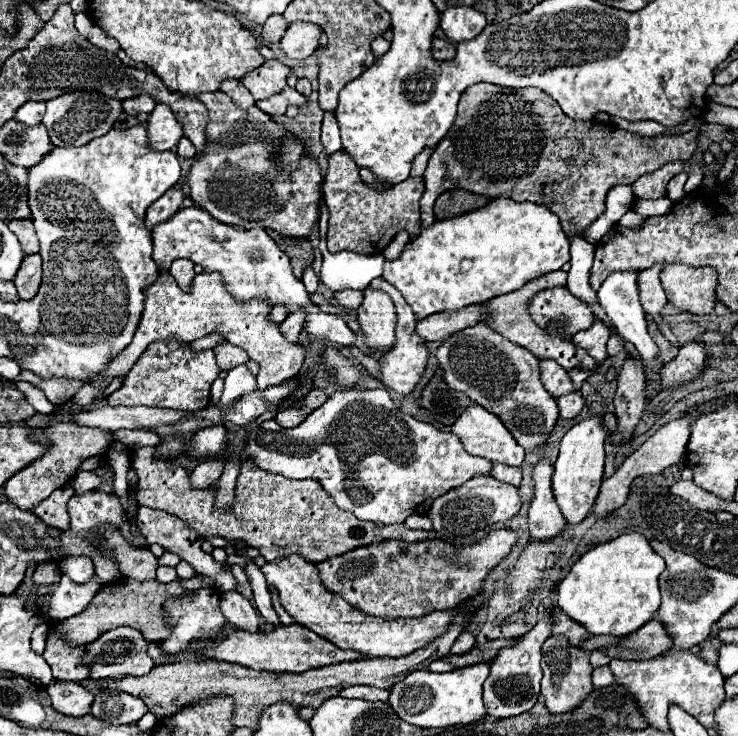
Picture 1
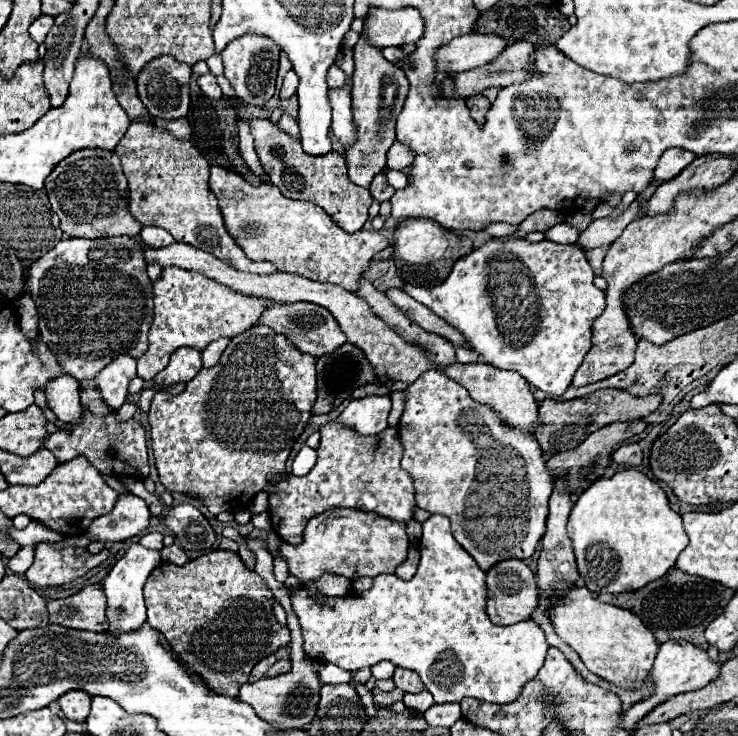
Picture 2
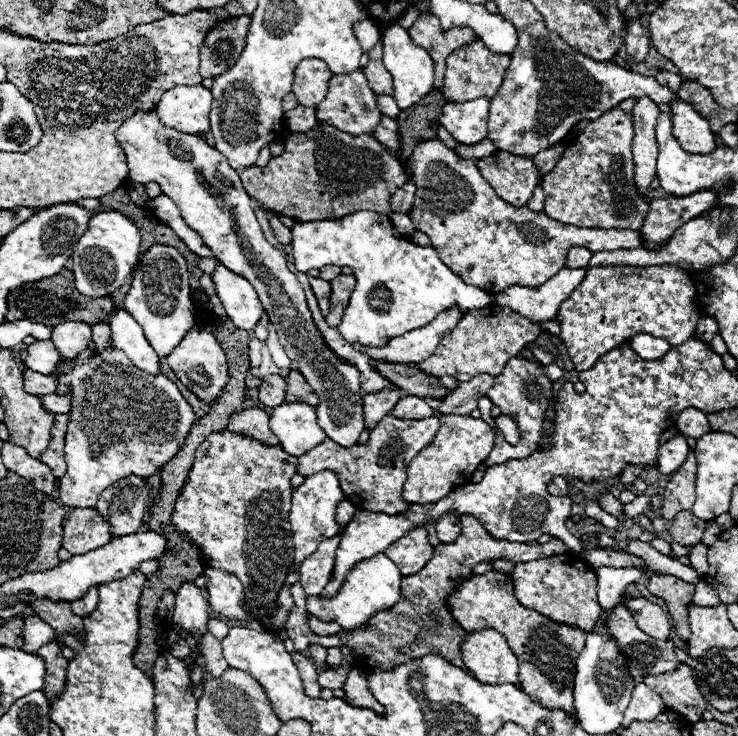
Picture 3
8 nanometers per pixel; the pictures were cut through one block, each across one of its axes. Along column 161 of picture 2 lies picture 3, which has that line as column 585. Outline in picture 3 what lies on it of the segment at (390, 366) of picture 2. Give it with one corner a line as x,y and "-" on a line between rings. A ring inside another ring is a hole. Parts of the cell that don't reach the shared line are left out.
574,246
574,248
570,248
570,252
566,256
566,266
568,268
582,268
590,262
590,256
592,256
592,252
588,248

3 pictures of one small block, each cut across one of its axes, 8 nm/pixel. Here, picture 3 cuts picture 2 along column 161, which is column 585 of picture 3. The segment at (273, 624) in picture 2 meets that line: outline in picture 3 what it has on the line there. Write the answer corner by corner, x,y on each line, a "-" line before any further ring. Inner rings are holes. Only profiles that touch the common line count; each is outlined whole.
556,554
556,556
516,564
510,578
514,582
518,602
522,602
530,610
548,616
550,620
572,624
584,632
590,632
602,612
596,598
598,580
594,570
572,554

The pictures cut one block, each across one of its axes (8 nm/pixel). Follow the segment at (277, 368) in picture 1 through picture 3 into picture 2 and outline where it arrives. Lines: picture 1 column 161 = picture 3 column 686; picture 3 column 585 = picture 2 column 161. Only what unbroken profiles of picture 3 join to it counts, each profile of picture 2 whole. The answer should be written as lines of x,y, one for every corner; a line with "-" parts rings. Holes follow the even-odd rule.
164,268
164,276
154,284
154,322
150,328
150,348
142,358
138,358
138,376
142,380
152,380
168,366
170,354
182,346
202,350
220,336
232,338
256,326
260,312
264,312
264,308
270,304
274,302
234,292
196,272

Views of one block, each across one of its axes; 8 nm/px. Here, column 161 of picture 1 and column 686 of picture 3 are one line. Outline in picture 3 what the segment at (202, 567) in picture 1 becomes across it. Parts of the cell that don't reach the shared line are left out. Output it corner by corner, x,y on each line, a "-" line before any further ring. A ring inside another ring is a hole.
682,510
672,522
670,522
670,534
674,538
674,542
682,544
682,546
694,546
700,542
702,534
704,534
706,522
696,518
690,510

